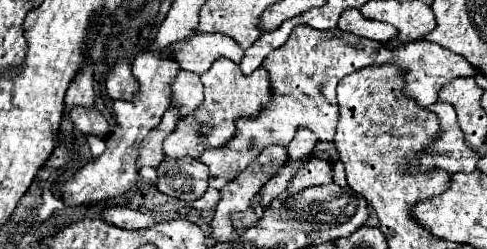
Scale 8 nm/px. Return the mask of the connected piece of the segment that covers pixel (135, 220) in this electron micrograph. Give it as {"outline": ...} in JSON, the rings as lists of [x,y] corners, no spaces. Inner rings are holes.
{"outline":[[[110,207],[104,211],[102,217],[104,217],[104,221],[110,221],[112,225],[118,225],[122,229],[142,229],[142,227],[156,225],[156,219],[152,215],[134,211],[130,207]]]}

